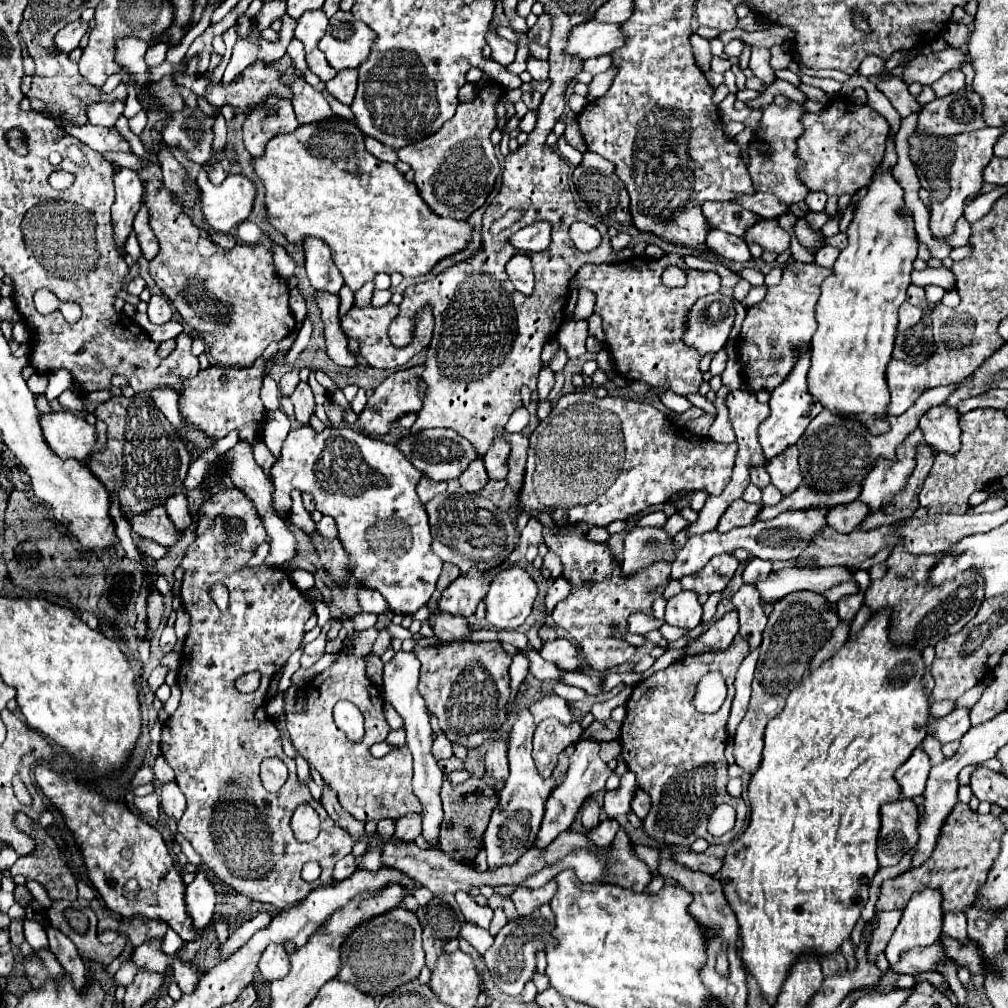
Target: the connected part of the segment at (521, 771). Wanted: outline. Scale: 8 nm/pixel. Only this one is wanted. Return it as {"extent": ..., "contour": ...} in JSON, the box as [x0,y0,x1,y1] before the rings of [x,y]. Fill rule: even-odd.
{"extent":[484,708,565,870],"contour":[[[520,708],[510,732],[510,742],[508,742],[508,760],[510,760],[510,776],[504,784],[504,788],[500,790],[500,804],[498,808],[492,812],[488,830],[484,834],[484,850],[488,856],[488,868],[494,870],[498,866],[504,864],[514,864],[528,848],[534,846],[536,842],[536,834],[538,834],[538,826],[542,822],[544,816],[544,802],[550,796],[550,792],[561,784],[565,776],[559,779],[540,778],[540,774],[536,772],[534,760],[530,756],[532,752],[532,736],[534,736],[536,724],[532,720],[532,714],[528,708]]]}

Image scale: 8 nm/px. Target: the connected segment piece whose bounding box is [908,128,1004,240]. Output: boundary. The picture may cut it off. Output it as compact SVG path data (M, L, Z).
M980 128L966 134L952 134L950 138L920 134L918 130L910 134L910 160L916 166L920 186L930 192L930 228L936 238L944 240L944 236L954 232L954 224L964 210L964 200L982 188L982 172L992 160L992 148L1002 134L1004 132L1000 128Z

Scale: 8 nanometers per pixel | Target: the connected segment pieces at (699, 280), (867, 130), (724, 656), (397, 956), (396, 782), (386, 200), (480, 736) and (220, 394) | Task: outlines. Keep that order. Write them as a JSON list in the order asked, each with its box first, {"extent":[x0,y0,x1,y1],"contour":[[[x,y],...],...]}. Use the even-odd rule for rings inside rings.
[{"extent":[572,254,720,396],"contour":[[[666,254],[660,260],[652,260],[652,258],[630,258],[630,260],[622,260],[622,262],[612,262],[612,264],[586,264],[582,266],[574,280],[572,280],[578,288],[590,288],[596,294],[596,308],[594,312],[602,316],[604,320],[604,334],[606,334],[606,348],[614,360],[614,370],[616,374],[620,374],[624,380],[628,382],[646,382],[650,384],[654,390],[652,394],[660,394],[664,390],[672,390],[674,394],[680,396],[688,396],[690,392],[698,392],[700,384],[702,384],[702,374],[698,370],[698,362],[700,362],[700,354],[686,346],[682,342],[682,334],[684,334],[684,322],[686,322],[686,314],[690,310],[690,306],[709,294],[716,294],[720,290],[720,276],[716,272],[702,272],[702,270],[692,270],[684,264],[684,258],[678,254]],[[668,264],[676,264],[686,272],[686,286],[682,288],[666,288],[660,280],[660,274],[664,272],[664,268]]]},{"extent":[798,96,888,196],"contour":[[[846,96],[830,102],[822,114],[808,112],[802,118],[804,134],[798,140],[798,156],[804,162],[802,180],[810,190],[826,192],[828,196],[854,194],[862,186],[870,184],[876,166],[884,158],[888,122],[870,106],[858,106]]]},{"extent":[620,636,750,848],"contour":[[[736,636],[726,652],[684,656],[666,670],[654,672],[638,682],[626,704],[626,720],[620,732],[622,760],[628,770],[636,774],[642,790],[652,798],[650,814],[644,820],[644,832],[664,846],[682,848],[690,846],[696,838],[704,838],[704,814],[710,818],[718,804],[734,806],[738,828],[734,826],[722,838],[714,838],[706,830],[708,844],[730,844],[744,828],[746,804],[742,798],[732,798],[726,792],[730,778],[726,772],[728,764],[724,748],[728,740],[726,722],[734,698],[734,676],[746,654],[750,654],[748,642],[742,642],[742,636]],[[714,668],[720,670],[726,680],[728,698],[716,714],[700,714],[692,706],[692,696],[700,678]]]},{"extent":[336,908,422,998],"contour":[[[398,908],[360,924],[358,930],[350,934],[350,938],[342,946],[342,970],[336,978],[354,984],[358,990],[366,994],[382,998],[396,986],[418,978],[422,966],[422,926],[414,912]]]},{"extent":[286,654,422,822],"contour":[[[342,654],[336,664],[320,672],[312,682],[306,684],[306,712],[286,714],[286,730],[290,732],[290,740],[300,756],[308,760],[308,764],[316,766],[322,774],[324,782],[330,784],[340,798],[342,808],[346,808],[360,822],[378,822],[382,818],[402,818],[404,814],[422,812],[422,804],[412,792],[412,758],[410,750],[396,750],[384,758],[374,758],[370,754],[370,746],[376,742],[384,742],[388,732],[392,730],[384,718],[382,706],[384,698],[378,688],[368,680],[364,670],[364,658]],[[338,700],[348,700],[360,708],[366,720],[366,734],[360,742],[352,742],[346,734],[336,728],[332,718],[332,708]]]},{"extent":[254,120,474,290],"contour":[[[332,120],[330,126],[328,124],[304,124],[300,128],[296,128],[292,134],[278,134],[276,138],[272,138],[268,144],[266,144],[266,156],[264,158],[256,158],[254,160],[254,168],[256,168],[256,174],[258,178],[264,182],[266,186],[266,210],[268,210],[268,220],[270,224],[282,232],[290,242],[294,244],[302,244],[302,240],[306,236],[316,236],[316,238],[322,238],[330,244],[332,248],[332,260],[334,264],[338,266],[338,270],[342,272],[344,276],[344,284],[350,286],[350,290],[360,290],[368,280],[374,280],[374,276],[378,272],[386,272],[386,274],[394,274],[394,272],[400,272],[402,276],[424,276],[428,274],[434,264],[438,264],[440,260],[456,254],[456,252],[462,252],[468,242],[472,240],[472,230],[474,226],[468,224],[466,220],[450,220],[450,218],[442,218],[442,216],[436,216],[428,206],[426,202],[420,198],[418,194],[418,188],[414,186],[414,182],[408,182],[404,180],[404,174],[400,174],[396,170],[394,164],[386,164],[386,162],[380,162],[378,158],[374,158],[370,152],[366,152],[364,148],[364,134],[362,130],[358,130],[358,126],[354,122],[344,122],[344,120]]]},{"extent":[412,642,510,748],"contour":[[[500,642],[448,644],[448,646],[420,646],[420,644],[416,644],[412,652],[414,652],[416,658],[420,660],[420,684],[418,684],[418,690],[420,690],[422,698],[426,700],[426,708],[428,708],[432,714],[436,714],[436,718],[438,718],[438,722],[440,722],[440,730],[446,734],[446,738],[452,740],[452,742],[458,742],[458,744],[462,744],[462,746],[466,746],[466,748],[478,748],[478,746],[482,746],[486,740],[492,740],[492,738],[498,734],[498,730],[502,728],[502,724],[506,722],[506,710],[504,710],[504,706],[508,704],[508,696],[510,696],[510,676],[508,676],[510,654],[504,652],[502,644],[500,644]]]},{"extent":[178,360,276,476],"contour":[[[256,360],[256,364],[246,370],[224,368],[214,364],[204,372],[198,372],[194,378],[182,382],[178,408],[182,410],[182,418],[186,418],[186,422],[190,422],[192,426],[198,426],[198,430],[202,430],[210,440],[220,440],[228,436],[232,430],[238,430],[238,438],[252,446],[256,462],[266,470],[266,476],[270,476],[270,468],[276,462],[276,458],[260,440],[260,430],[264,422],[264,406],[260,400],[262,370],[262,360]]]}]

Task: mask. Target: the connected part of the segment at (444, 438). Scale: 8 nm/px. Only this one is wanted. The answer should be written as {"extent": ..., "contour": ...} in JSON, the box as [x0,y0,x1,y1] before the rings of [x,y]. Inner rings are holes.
{"extent":[396,428,480,482],"contour":[[[432,428],[432,430],[420,432],[420,434],[410,434],[410,436],[402,438],[396,446],[404,452],[404,456],[418,470],[424,472],[424,476],[428,476],[436,482],[458,478],[472,460],[480,458],[480,454],[474,450],[474,446],[470,446],[470,442],[466,442],[466,438],[462,438],[454,430],[446,430],[446,428]]]}

